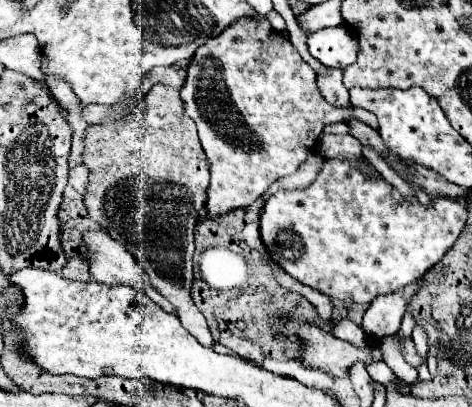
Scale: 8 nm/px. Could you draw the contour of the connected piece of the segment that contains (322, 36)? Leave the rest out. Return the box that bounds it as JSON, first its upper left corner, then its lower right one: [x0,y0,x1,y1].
[307,24,359,69]

